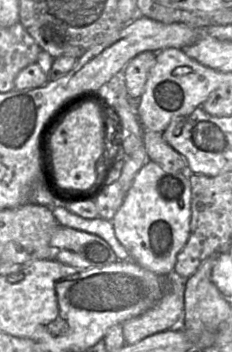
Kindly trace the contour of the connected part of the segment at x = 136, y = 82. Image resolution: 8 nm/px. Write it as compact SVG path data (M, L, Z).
M152 51L142 52L124 67L125 85L133 100L138 100L143 94L148 74L156 62L156 54Z

